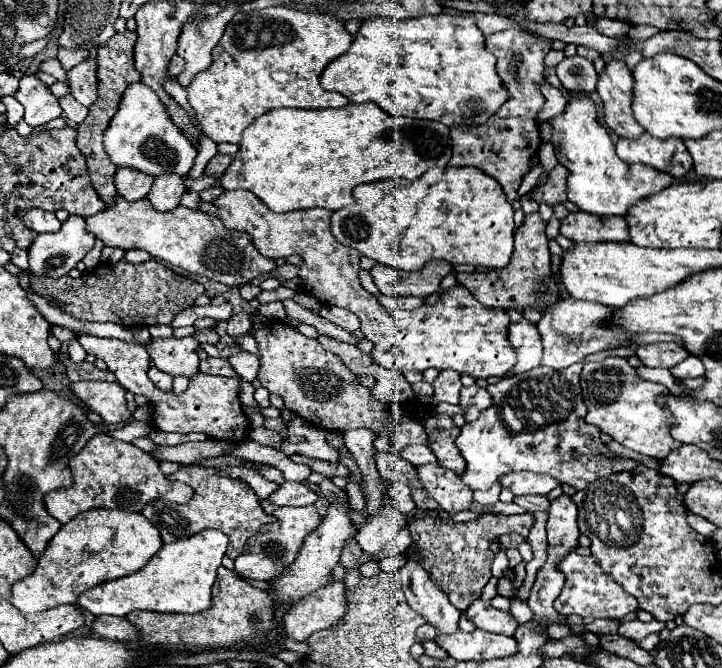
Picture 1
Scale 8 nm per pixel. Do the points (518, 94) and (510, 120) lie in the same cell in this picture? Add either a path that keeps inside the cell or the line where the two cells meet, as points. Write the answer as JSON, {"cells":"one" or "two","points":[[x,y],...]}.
{"cells":"one","points":[[524,118]]}

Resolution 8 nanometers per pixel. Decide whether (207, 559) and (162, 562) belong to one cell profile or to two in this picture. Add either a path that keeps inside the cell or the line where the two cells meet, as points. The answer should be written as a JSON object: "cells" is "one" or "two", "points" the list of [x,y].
{"cells":"one","points":[[184,562]]}

